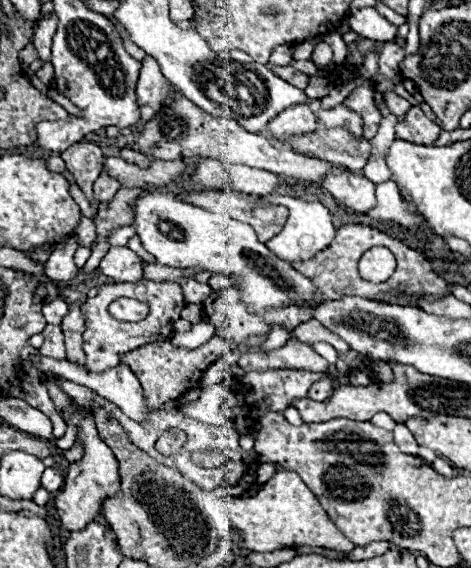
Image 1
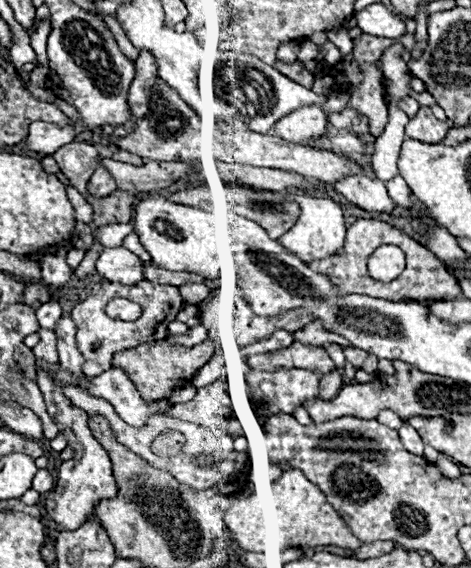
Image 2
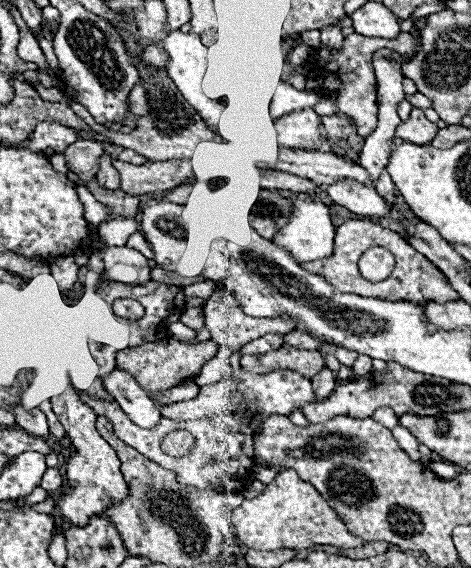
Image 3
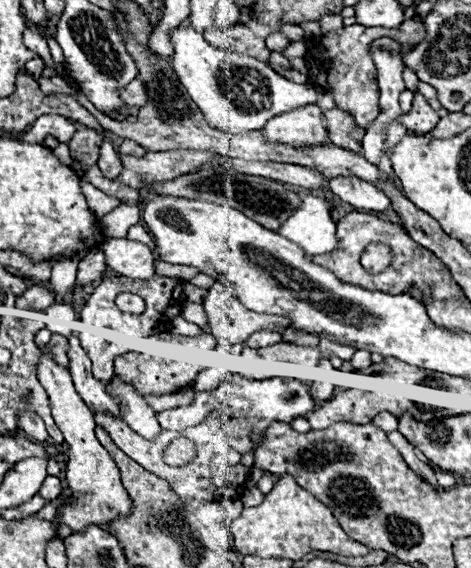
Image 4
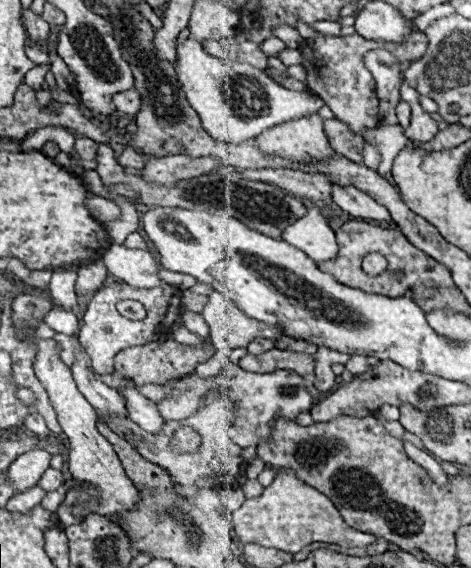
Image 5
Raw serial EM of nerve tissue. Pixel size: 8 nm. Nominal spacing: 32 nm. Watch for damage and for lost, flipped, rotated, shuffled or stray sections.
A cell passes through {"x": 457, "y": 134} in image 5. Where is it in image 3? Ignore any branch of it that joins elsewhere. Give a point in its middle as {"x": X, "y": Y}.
{"x": 448, "y": 136}

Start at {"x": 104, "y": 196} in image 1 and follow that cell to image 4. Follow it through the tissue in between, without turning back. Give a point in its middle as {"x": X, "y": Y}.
{"x": 110, "y": 165}

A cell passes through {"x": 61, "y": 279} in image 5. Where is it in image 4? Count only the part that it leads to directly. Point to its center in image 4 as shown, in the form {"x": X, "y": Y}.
{"x": 64, "y": 273}

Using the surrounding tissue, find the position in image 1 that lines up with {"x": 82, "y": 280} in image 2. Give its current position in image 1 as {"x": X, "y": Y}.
{"x": 89, "y": 279}

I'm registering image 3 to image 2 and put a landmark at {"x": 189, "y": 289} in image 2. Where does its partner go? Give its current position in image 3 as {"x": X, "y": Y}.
{"x": 193, "y": 288}

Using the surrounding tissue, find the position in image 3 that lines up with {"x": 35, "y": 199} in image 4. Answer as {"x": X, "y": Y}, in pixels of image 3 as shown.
{"x": 34, "y": 206}

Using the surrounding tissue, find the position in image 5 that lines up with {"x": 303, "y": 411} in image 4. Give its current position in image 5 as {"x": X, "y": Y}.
{"x": 304, "y": 405}

